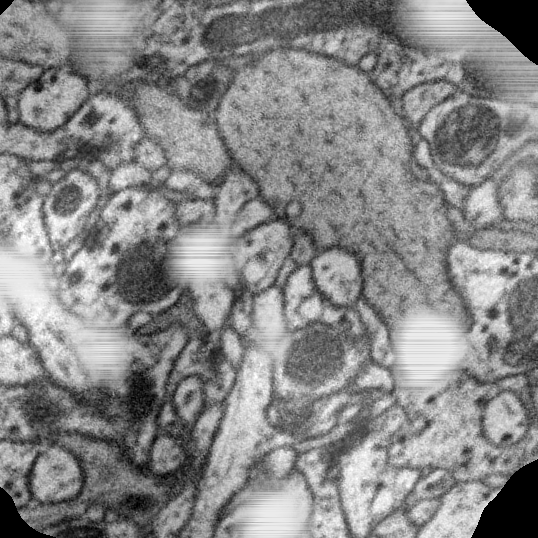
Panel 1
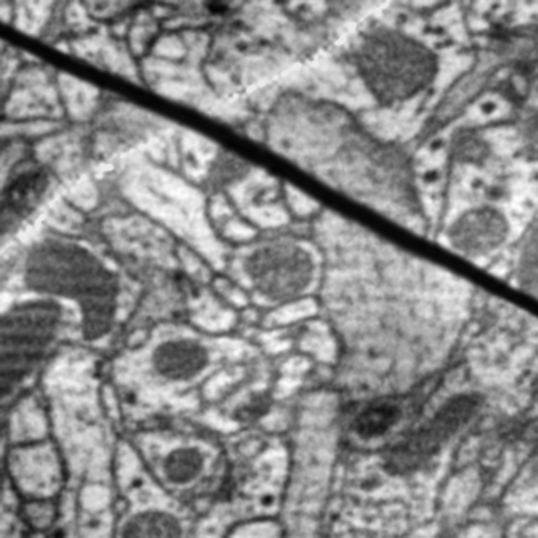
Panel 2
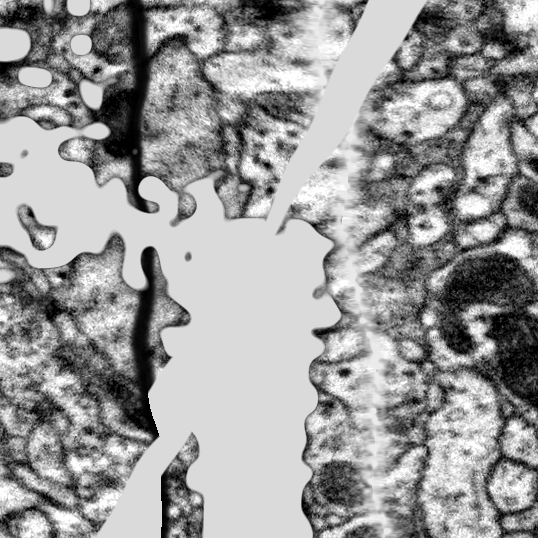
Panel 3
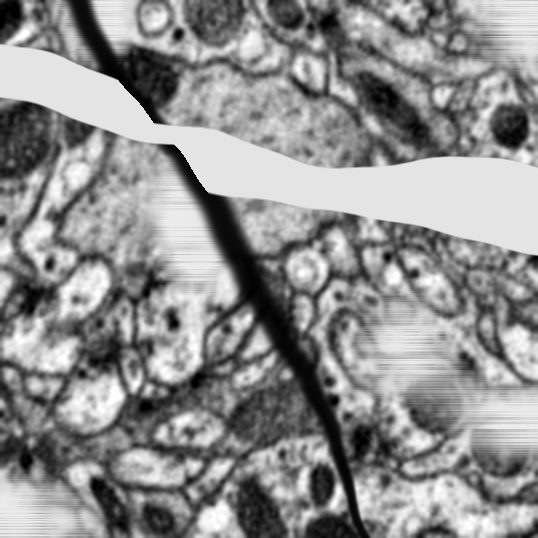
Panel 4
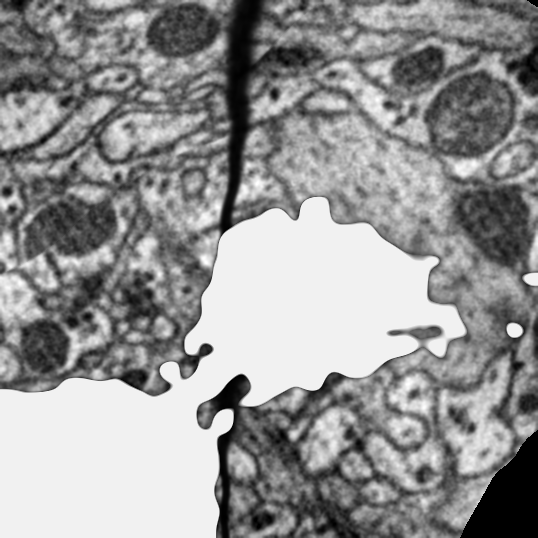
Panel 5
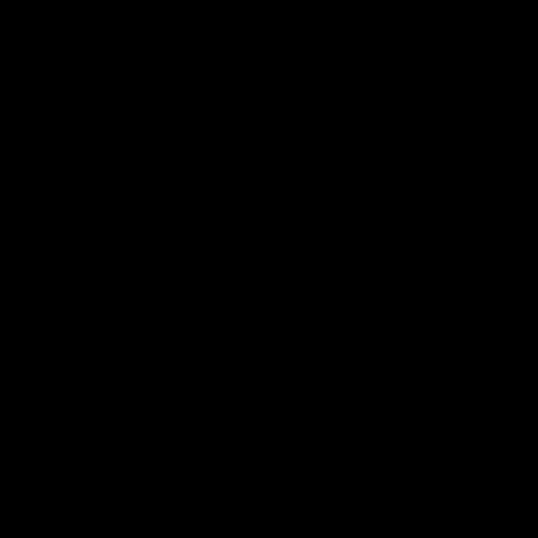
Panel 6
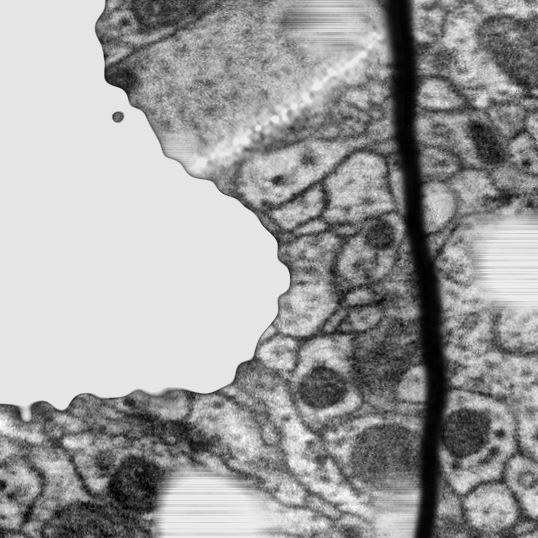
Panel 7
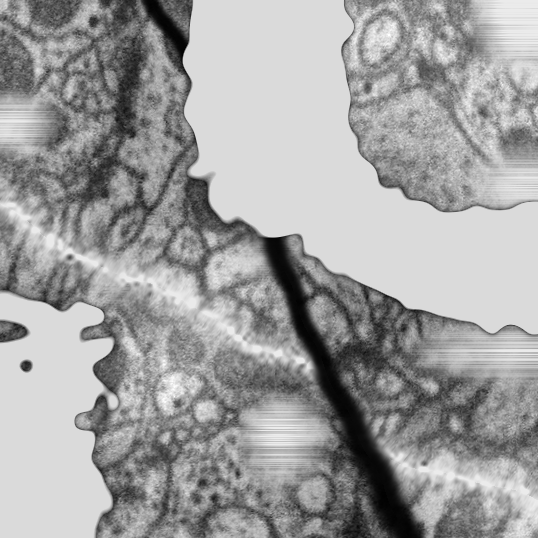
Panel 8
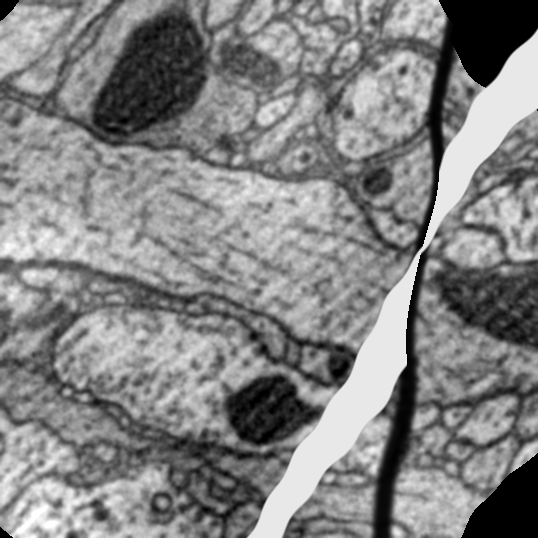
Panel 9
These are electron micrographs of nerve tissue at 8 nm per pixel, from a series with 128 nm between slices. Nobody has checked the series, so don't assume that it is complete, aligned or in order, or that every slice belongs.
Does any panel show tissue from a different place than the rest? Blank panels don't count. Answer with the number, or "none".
9

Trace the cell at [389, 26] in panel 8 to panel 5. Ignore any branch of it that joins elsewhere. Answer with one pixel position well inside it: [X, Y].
[516, 158]

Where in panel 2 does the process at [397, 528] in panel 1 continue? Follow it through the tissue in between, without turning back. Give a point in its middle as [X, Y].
[143, 28]

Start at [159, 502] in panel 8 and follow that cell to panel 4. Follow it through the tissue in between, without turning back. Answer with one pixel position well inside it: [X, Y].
[386, 509]

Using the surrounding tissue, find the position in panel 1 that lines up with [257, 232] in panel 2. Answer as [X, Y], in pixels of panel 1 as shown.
[282, 294]

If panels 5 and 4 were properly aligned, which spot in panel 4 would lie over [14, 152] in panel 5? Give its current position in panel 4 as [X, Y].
[524, 374]

